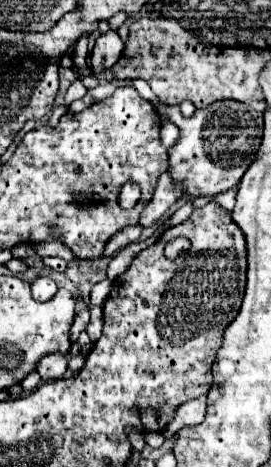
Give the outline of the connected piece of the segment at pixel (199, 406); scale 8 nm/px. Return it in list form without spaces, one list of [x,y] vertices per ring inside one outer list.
[[[206,395],[182,403],[182,405],[176,409],[176,417],[174,417],[172,423],[162,431],[162,435],[164,435],[166,439],[172,439],[174,431],[178,431],[178,429],[182,429],[182,427],[188,427],[188,425],[202,423],[204,413],[206,413]]]

